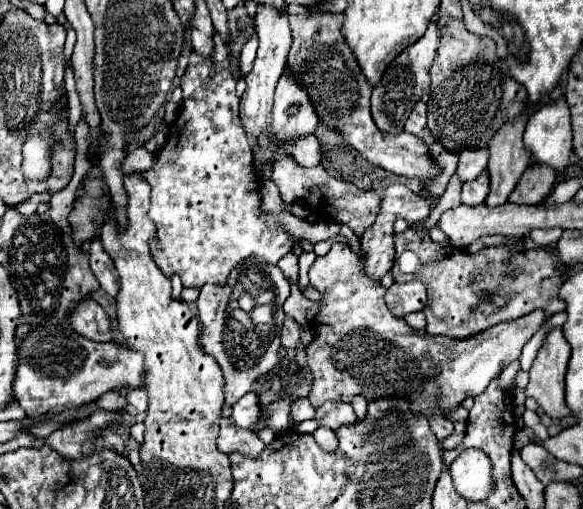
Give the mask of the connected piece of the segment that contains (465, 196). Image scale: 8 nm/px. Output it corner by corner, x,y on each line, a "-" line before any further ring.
481,171
481,175
473,179
473,183
463,185
461,201
463,205
481,205
485,201
485,195
489,195
489,175

